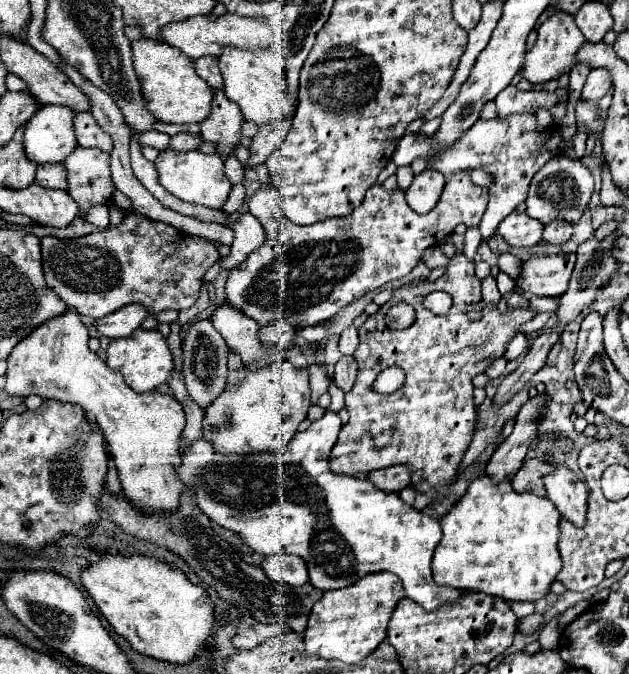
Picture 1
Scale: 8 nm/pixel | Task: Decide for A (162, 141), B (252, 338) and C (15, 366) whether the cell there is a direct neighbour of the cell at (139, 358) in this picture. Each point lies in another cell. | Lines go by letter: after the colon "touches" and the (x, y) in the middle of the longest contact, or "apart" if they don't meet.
A: apart
B: apart
C: touches (125, 380)

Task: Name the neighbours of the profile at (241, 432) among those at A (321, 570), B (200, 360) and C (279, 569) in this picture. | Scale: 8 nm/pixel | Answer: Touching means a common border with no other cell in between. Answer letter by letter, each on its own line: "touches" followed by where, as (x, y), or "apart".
A: touches (249, 454)
B: touches (220, 393)
C: apart

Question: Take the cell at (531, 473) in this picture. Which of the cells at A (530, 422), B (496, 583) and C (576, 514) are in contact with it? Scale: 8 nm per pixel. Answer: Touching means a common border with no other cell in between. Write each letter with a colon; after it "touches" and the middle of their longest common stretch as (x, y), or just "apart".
A: touches (518, 470)
B: touches (525, 491)
C: touches (543, 480)

